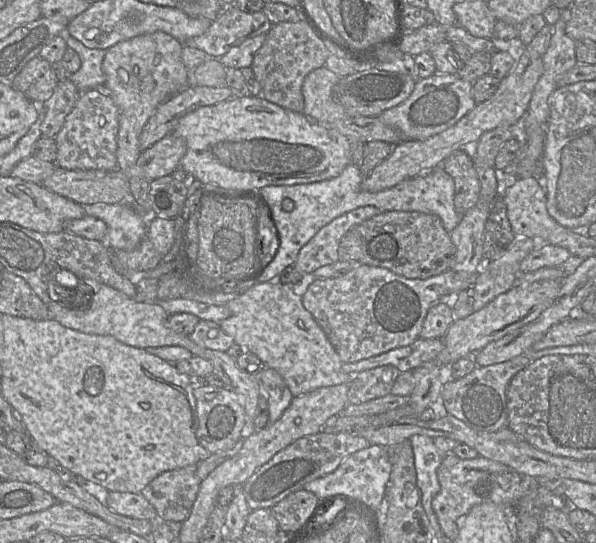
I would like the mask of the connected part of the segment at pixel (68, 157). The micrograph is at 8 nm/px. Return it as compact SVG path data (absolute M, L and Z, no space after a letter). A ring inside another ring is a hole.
M102 88L81 92L62 129L54 138L57 146L56 165L66 170L116 170L119 119L117 105Z

